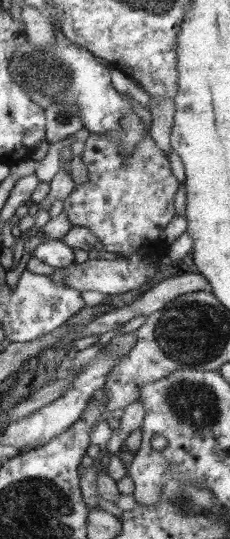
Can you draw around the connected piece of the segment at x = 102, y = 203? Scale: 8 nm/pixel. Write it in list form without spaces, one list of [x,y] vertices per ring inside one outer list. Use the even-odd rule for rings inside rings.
[[[124,93],[124,96],[130,100],[134,114],[148,132],[134,145],[130,155],[124,155],[124,149],[107,134],[91,134],[85,141],[82,154],[76,159],[79,167],[86,168],[88,180],[76,184],[63,202],[63,211],[73,226],[88,228],[102,242],[106,252],[118,256],[116,260],[90,257],[83,264],[56,269],[48,276],[81,293],[98,290],[118,295],[150,282],[158,274],[160,264],[154,260],[150,262],[148,258],[162,257],[166,253],[169,244],[162,239],[162,231],[176,215],[174,198],[181,182],[174,176],[166,153],[150,137],[151,112],[130,93]]]

